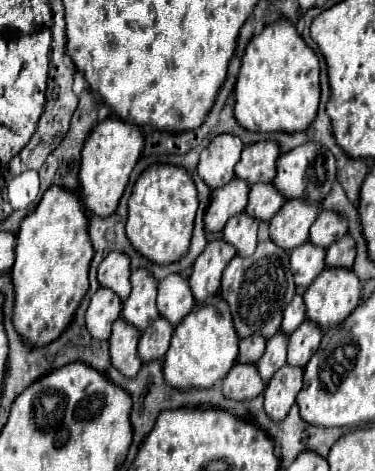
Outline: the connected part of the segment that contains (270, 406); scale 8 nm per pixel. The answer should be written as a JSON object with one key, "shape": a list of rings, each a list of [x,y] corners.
{"shape":[[[285,364],[267,382],[265,390],[265,412],[271,420],[283,420],[303,386],[303,368]]]}

